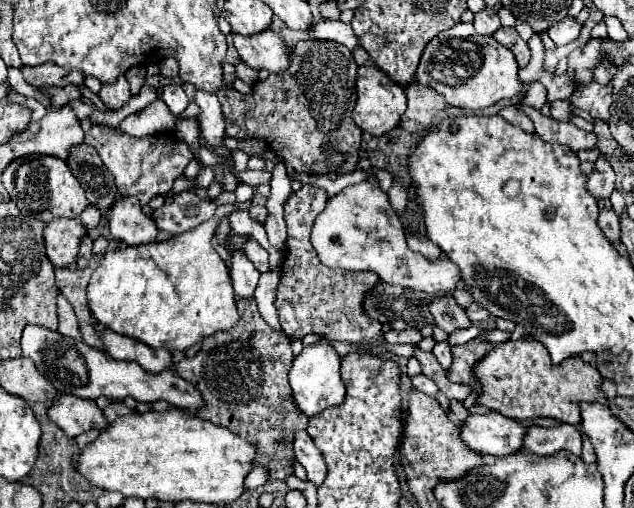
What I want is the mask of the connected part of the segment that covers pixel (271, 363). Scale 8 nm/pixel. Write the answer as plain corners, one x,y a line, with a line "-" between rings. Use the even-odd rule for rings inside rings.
234,296
234,300
240,312
238,324
208,336
202,342
202,350
194,358
180,360
174,372
194,382
204,396
206,410
194,414
250,440
258,450
258,462
254,464
268,466
270,480
284,480
294,474
294,432
306,430
308,426
308,416
298,414
286,378
294,354
290,340
262,320
254,298

